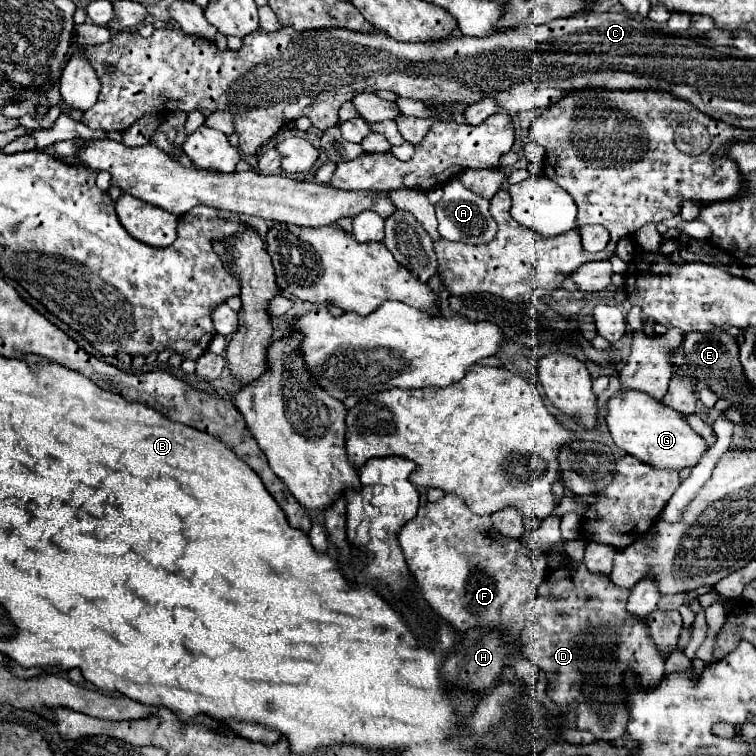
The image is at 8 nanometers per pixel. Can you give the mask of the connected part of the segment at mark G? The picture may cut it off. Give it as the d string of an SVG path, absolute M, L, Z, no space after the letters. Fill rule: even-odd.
M639 391L617 393L607 405L605 419L615 445L655 469L681 471L685 467L695 467L699 459L705 455L705 451L709 449L703 437L697 435L689 427L689 423L683 417L679 417L679 413L647 397L647 393L639 393Z

